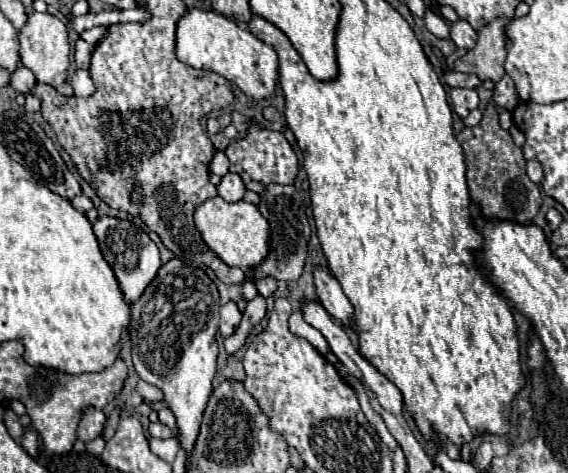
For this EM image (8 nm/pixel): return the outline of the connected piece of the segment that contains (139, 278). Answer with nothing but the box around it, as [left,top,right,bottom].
[93,217,161,303]

